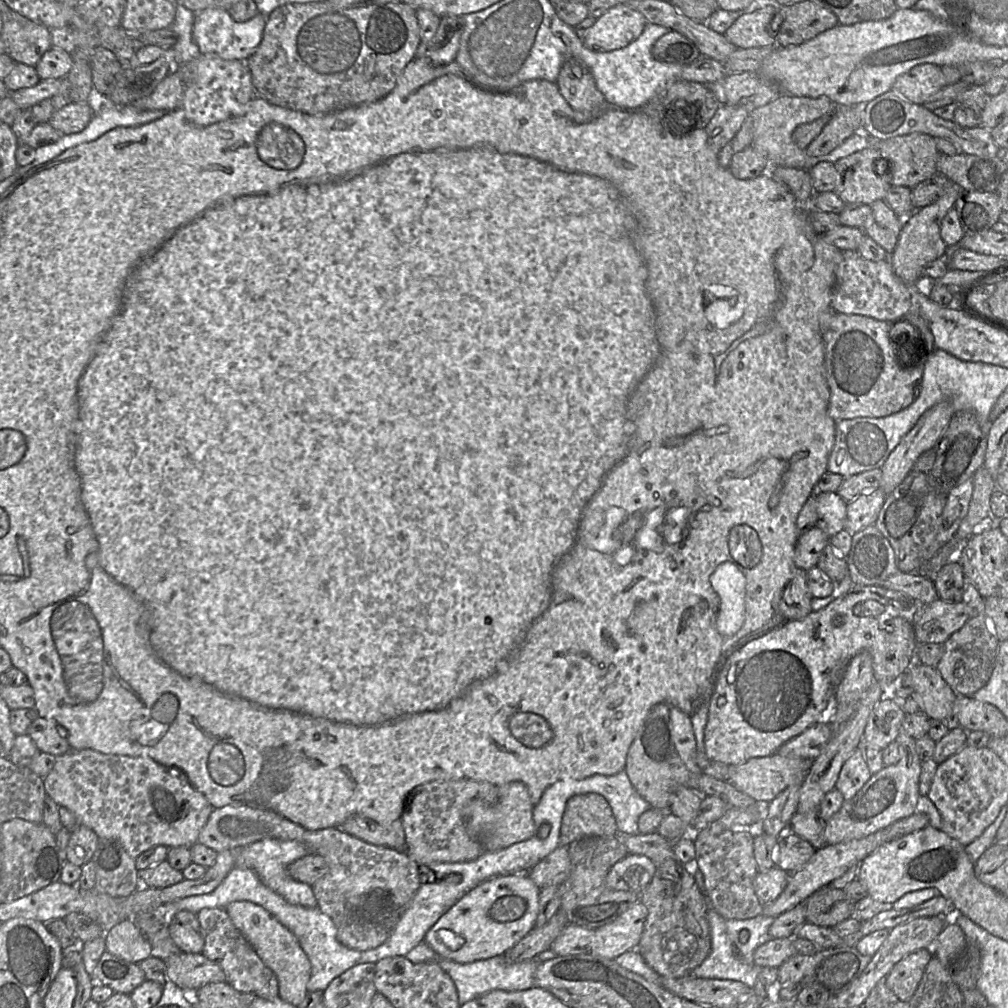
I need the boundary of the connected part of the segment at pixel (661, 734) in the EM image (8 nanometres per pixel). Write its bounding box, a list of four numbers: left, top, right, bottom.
[625,702,702,810]

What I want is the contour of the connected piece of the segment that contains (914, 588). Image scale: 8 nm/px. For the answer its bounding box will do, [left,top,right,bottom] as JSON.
[877,572,939,603]

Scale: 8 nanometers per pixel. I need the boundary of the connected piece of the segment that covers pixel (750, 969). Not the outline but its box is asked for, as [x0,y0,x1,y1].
[689,908,775,989]

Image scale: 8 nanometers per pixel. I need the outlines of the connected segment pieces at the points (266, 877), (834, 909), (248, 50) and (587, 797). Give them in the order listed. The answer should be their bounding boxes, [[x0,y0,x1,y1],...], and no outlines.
[[235,839,317,908],[804,887,856,928],[193,8,266,61],[560,793,617,846]]

